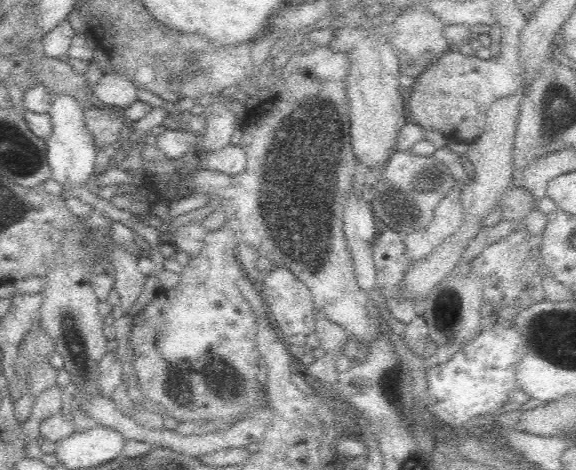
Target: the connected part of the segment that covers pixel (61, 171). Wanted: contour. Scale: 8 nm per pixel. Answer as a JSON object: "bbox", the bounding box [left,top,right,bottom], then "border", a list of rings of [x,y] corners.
{"bbox":[45,95,95,196],"border":[[[57,95],[48,111],[51,118],[51,133],[45,140],[47,148],[47,163],[49,164],[51,179],[62,185],[68,196],[84,195],[86,181],[93,175],[95,169],[95,153],[93,136],[87,131],[84,124],[84,106],[72,95]]]}

